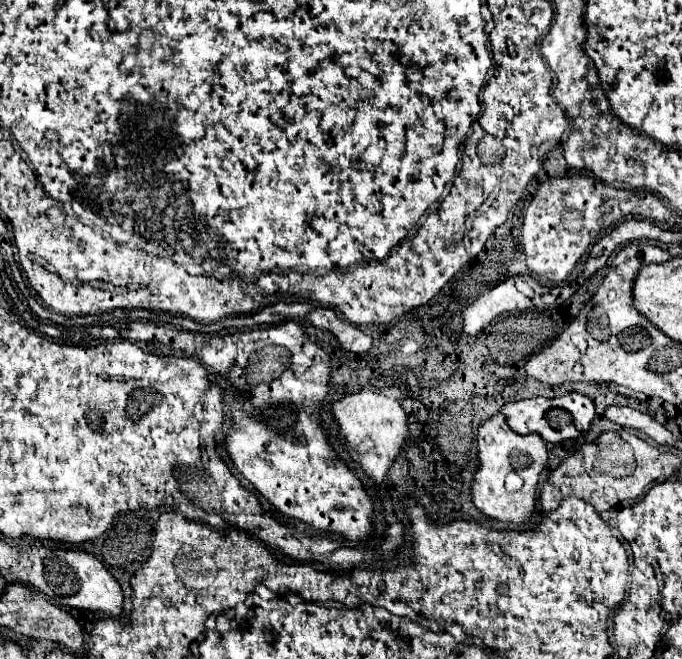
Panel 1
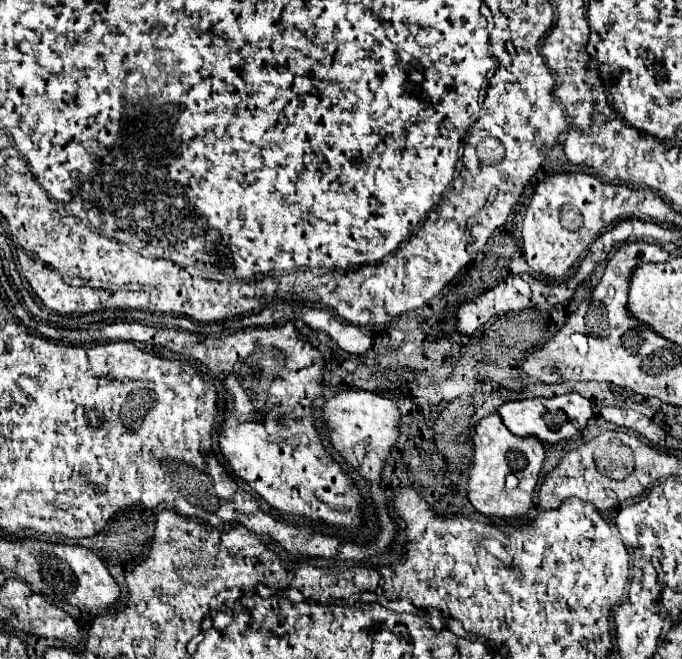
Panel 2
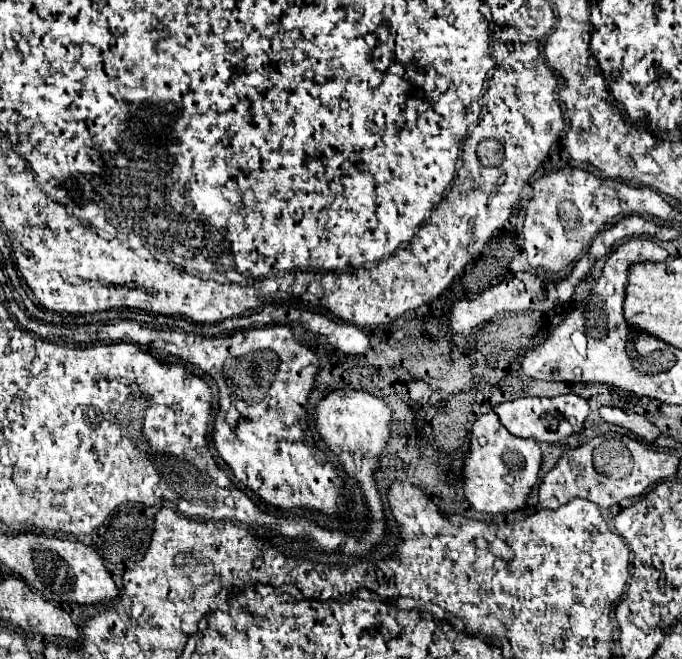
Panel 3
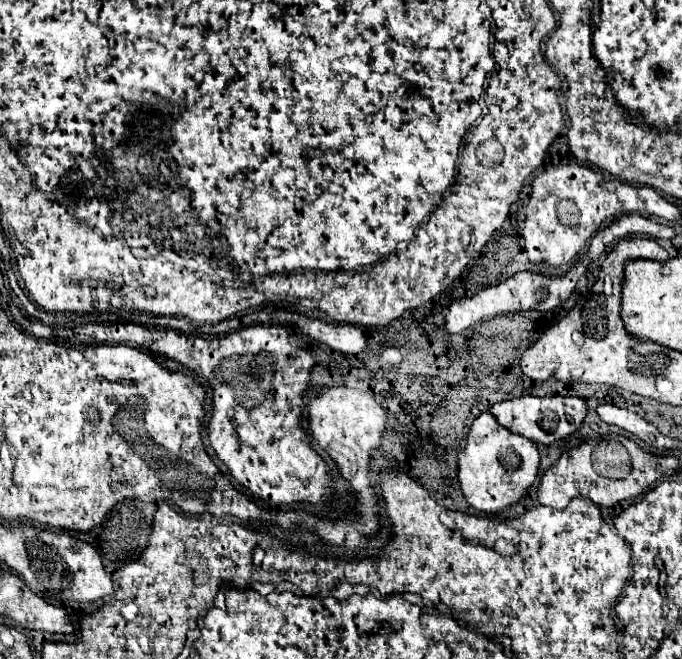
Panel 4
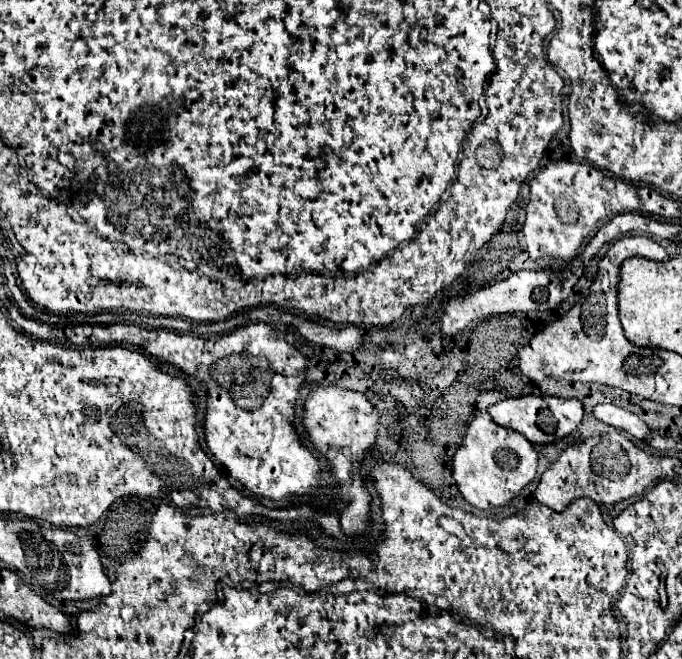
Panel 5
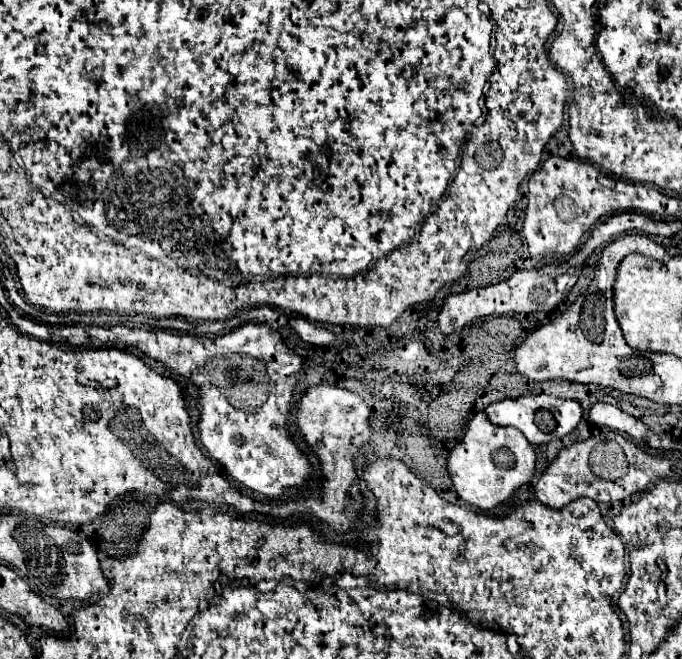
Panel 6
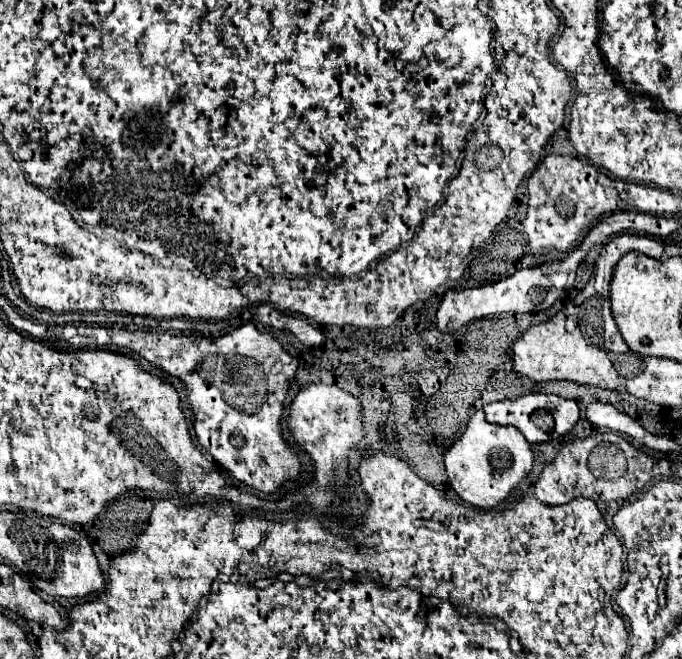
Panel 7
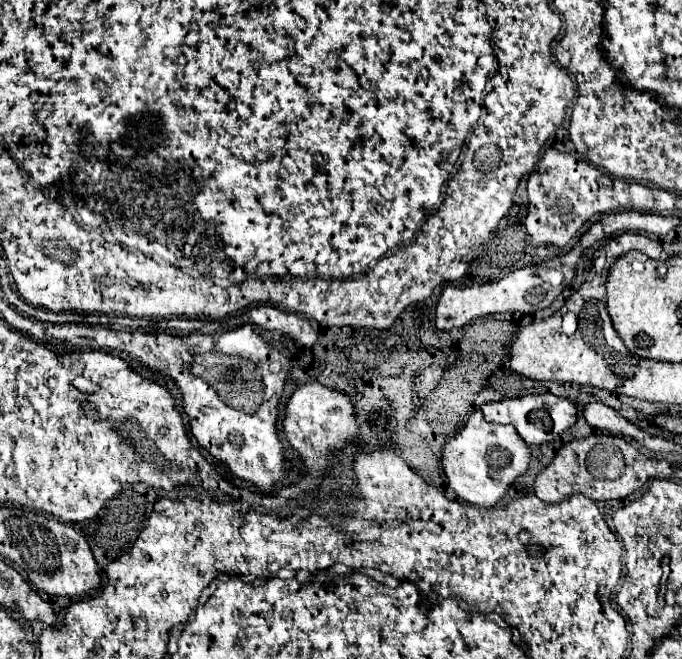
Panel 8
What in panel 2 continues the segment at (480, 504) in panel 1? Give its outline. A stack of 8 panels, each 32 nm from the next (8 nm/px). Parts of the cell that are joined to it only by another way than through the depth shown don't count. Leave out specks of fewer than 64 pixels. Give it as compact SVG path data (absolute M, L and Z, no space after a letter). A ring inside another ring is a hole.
M496 412L478 420L472 442L474 442L474 458L472 458L472 466L468 470L470 480L468 480L468 488L466 488L470 504L486 516L498 516L504 520L526 514L532 508L532 492L538 482L538 472L544 464L542 442L532 436L530 438L512 436L512 432L508 432L508 428L504 428L504 424ZM506 470L518 478L516 490L506 490L506 486L504 486Z

